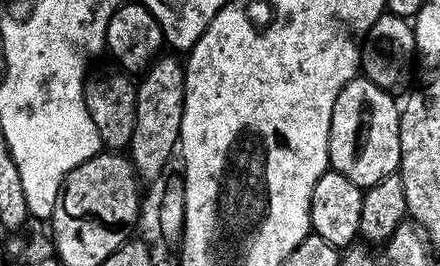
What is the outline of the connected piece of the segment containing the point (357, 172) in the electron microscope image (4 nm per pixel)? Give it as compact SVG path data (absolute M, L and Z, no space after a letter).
M364 77L351 80L335 97L335 105L331 109L331 129L329 130L329 166L332 170L343 173L347 181L359 188L367 188L383 181L383 177L398 174L401 165L401 142L399 141L399 121L401 112L392 94L379 85L375 85Z

